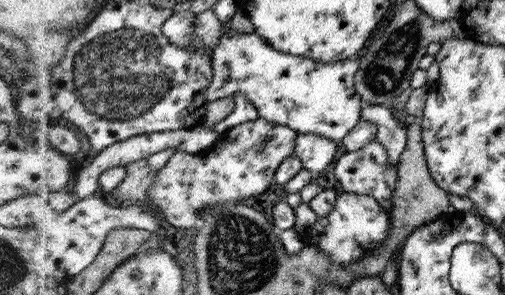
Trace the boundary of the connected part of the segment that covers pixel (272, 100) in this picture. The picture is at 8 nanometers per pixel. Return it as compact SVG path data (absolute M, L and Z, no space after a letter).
M228 28L215 47L215 80L206 95L212 103L242 92L270 123L341 143L362 121L365 104L356 90L358 64L357 57L324 63L290 55L278 51L258 33L240 33Z

